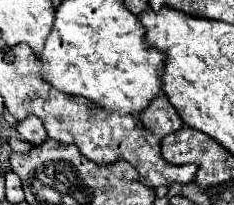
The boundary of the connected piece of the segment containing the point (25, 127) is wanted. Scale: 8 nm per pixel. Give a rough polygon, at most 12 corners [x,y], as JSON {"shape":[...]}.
{"shape":[[36,115],[18,121],[16,131],[24,141],[40,145],[48,137]]}

